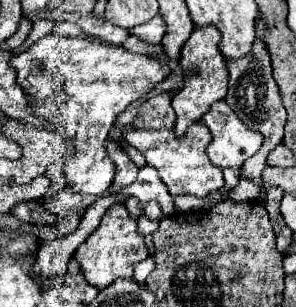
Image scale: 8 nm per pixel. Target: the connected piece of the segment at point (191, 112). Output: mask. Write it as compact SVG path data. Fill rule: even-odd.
M196 26L192 30L190 38L182 46L180 66L184 72L184 86L172 98L172 108L176 110L176 124L174 124L176 136L184 136L184 132L190 124L200 120L214 102L218 102L226 96L228 68L222 58L222 52L220 52L220 38L222 36L214 26L206 26L206 28Z

